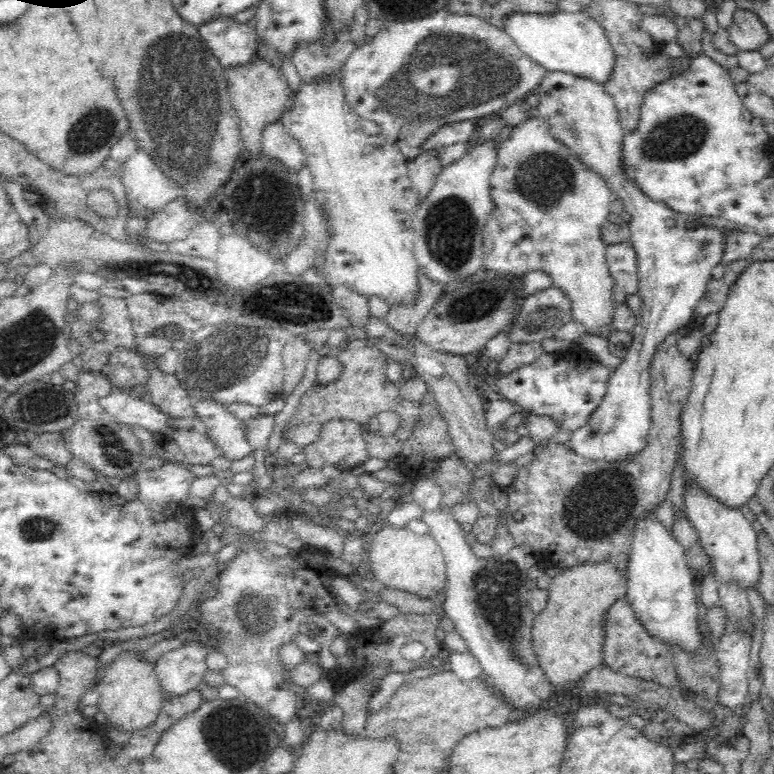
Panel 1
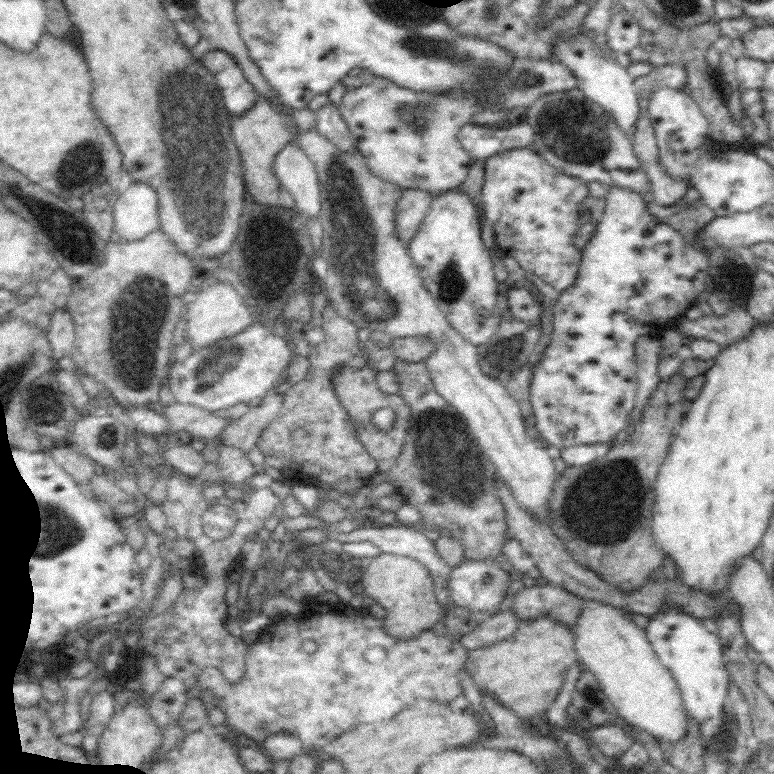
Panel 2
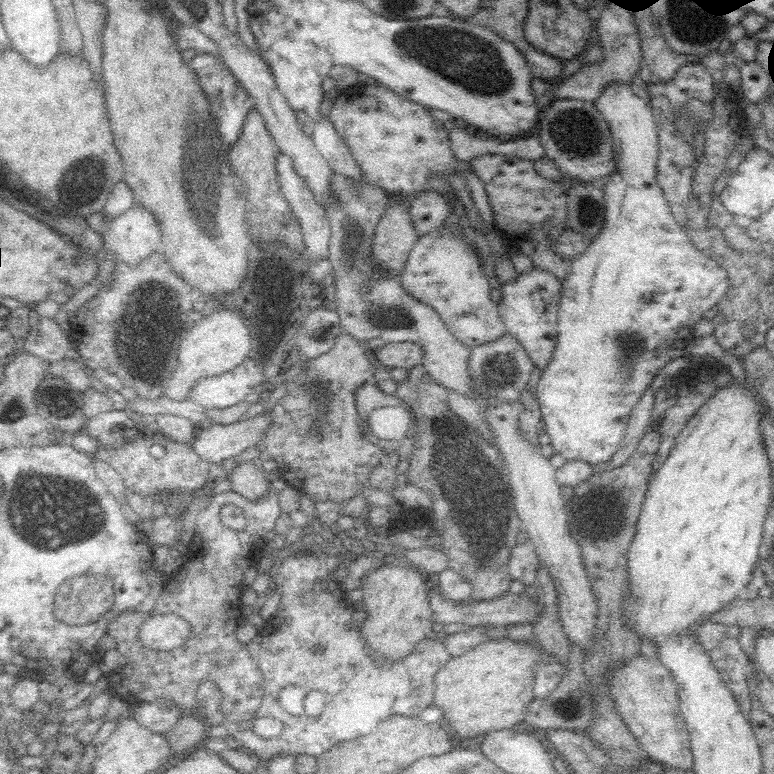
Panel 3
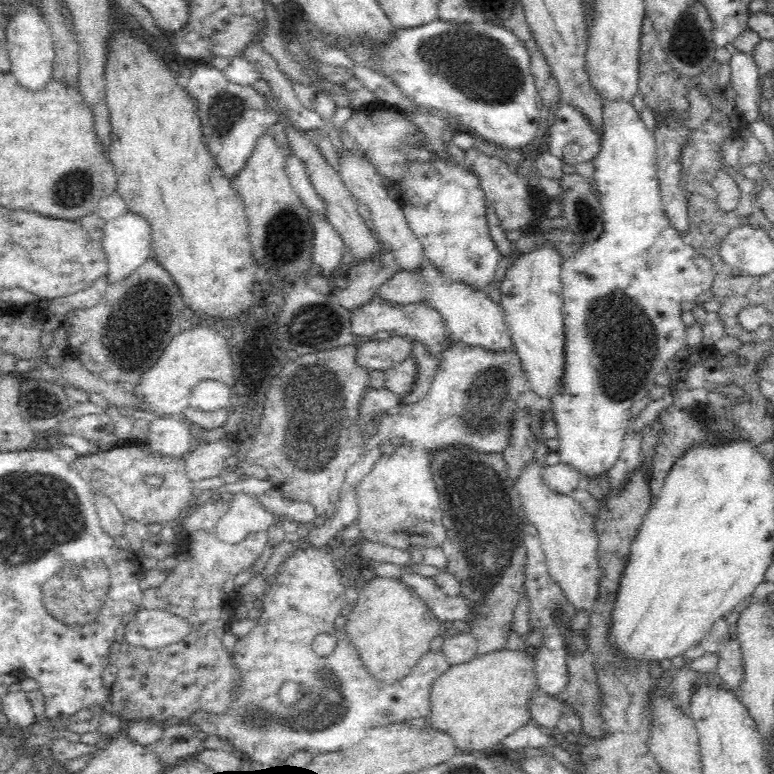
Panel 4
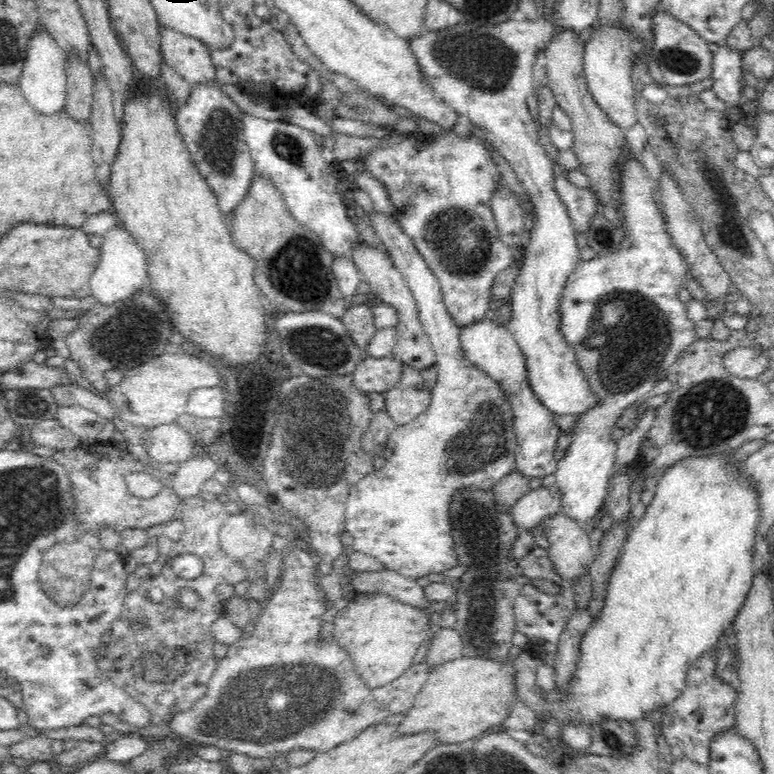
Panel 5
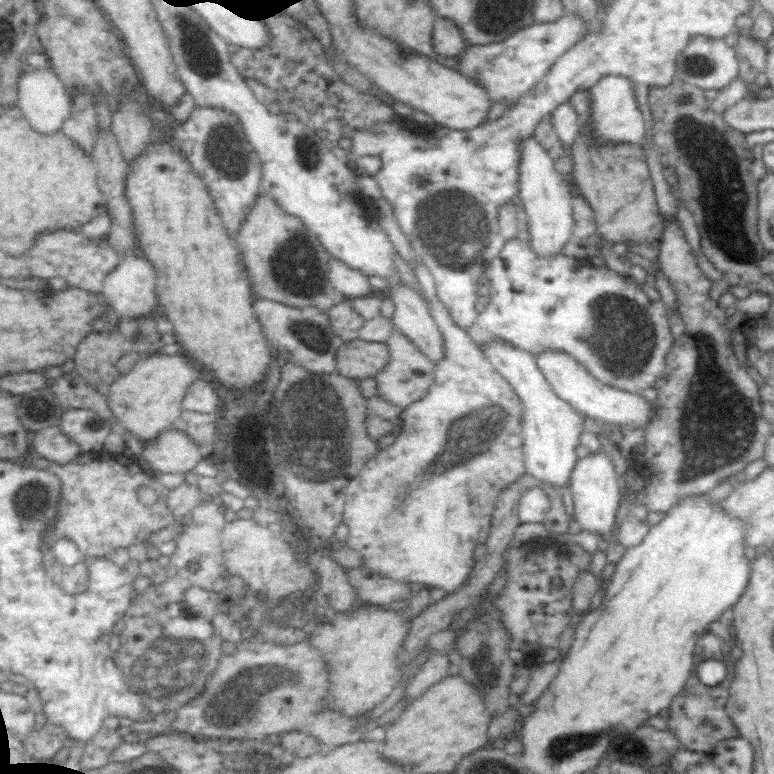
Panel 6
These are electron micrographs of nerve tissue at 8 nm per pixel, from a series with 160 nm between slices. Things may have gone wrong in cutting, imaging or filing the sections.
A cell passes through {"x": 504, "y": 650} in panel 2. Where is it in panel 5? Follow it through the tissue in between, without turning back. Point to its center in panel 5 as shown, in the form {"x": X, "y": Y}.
{"x": 463, "y": 697}

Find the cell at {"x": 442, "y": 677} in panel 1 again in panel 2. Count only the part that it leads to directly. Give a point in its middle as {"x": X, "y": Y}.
{"x": 383, "y": 762}

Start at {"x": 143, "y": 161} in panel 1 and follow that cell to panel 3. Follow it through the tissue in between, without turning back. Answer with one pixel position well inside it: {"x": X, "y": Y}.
{"x": 133, "y": 239}

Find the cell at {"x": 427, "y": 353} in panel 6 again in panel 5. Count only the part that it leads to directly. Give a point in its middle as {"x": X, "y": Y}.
{"x": 412, "y": 347}

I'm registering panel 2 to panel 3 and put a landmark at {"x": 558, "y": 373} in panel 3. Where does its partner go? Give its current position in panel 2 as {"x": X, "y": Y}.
{"x": 557, "y": 367}

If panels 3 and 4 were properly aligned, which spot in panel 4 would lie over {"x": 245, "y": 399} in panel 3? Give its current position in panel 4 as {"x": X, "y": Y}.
{"x": 237, "y": 398}

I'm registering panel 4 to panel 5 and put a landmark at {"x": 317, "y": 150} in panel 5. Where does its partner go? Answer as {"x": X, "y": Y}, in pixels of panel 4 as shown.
{"x": 324, "y": 139}

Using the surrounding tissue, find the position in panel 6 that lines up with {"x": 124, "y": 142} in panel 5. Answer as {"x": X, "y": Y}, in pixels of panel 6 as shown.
{"x": 125, "y": 139}

